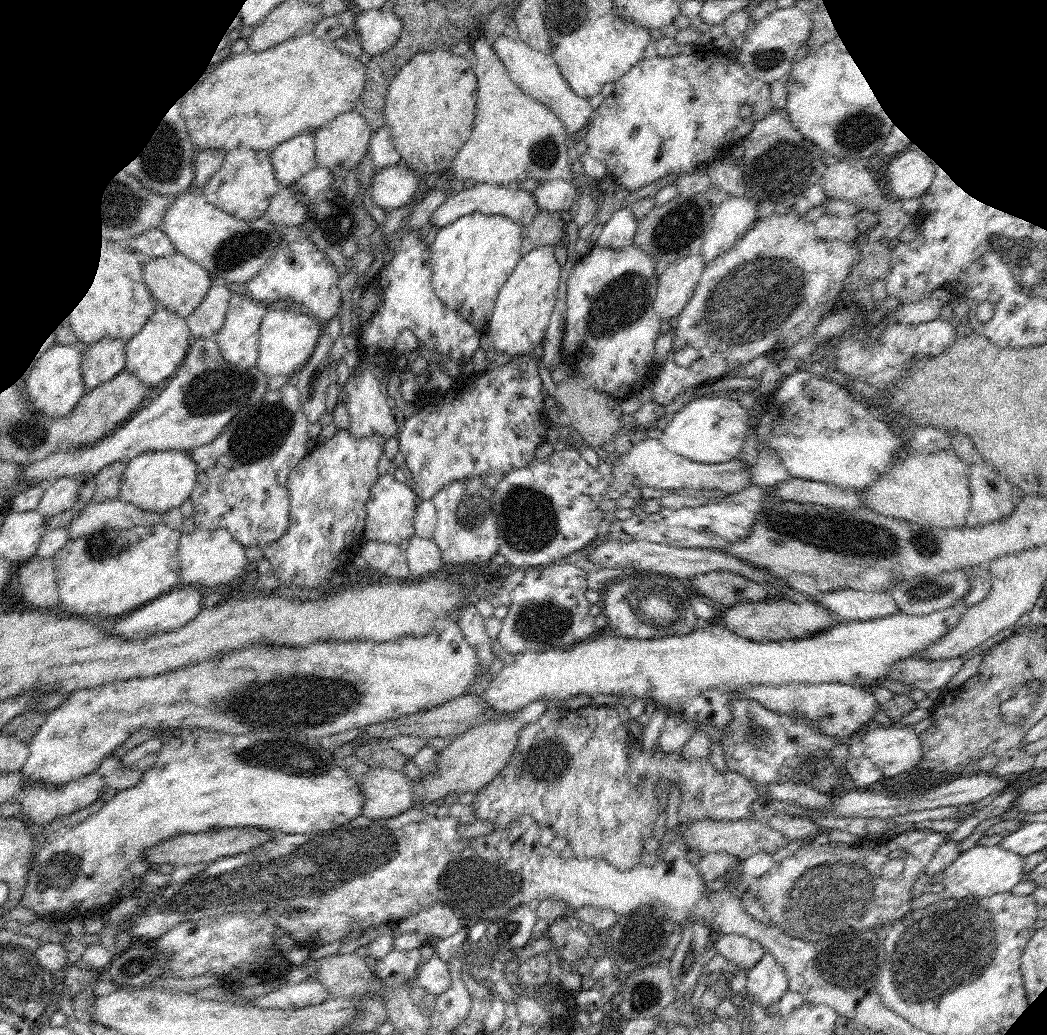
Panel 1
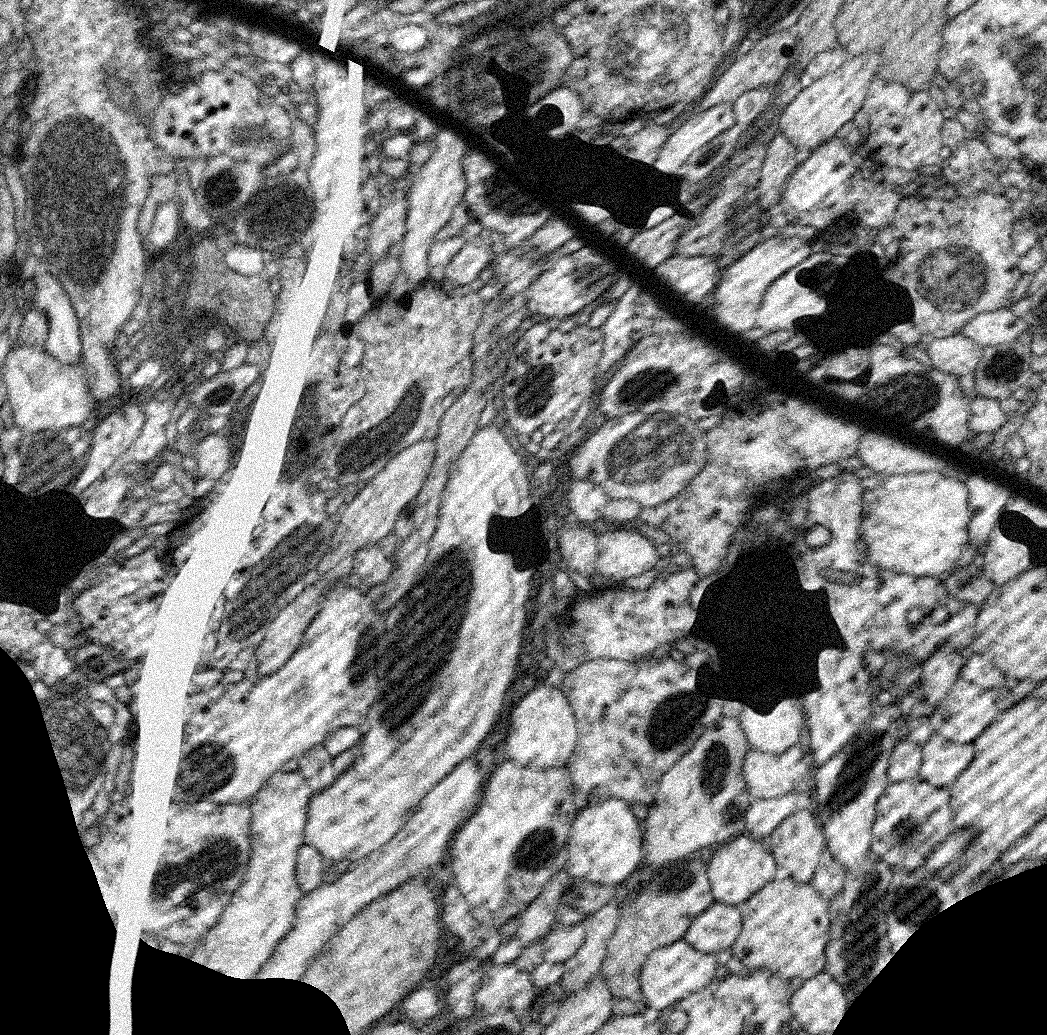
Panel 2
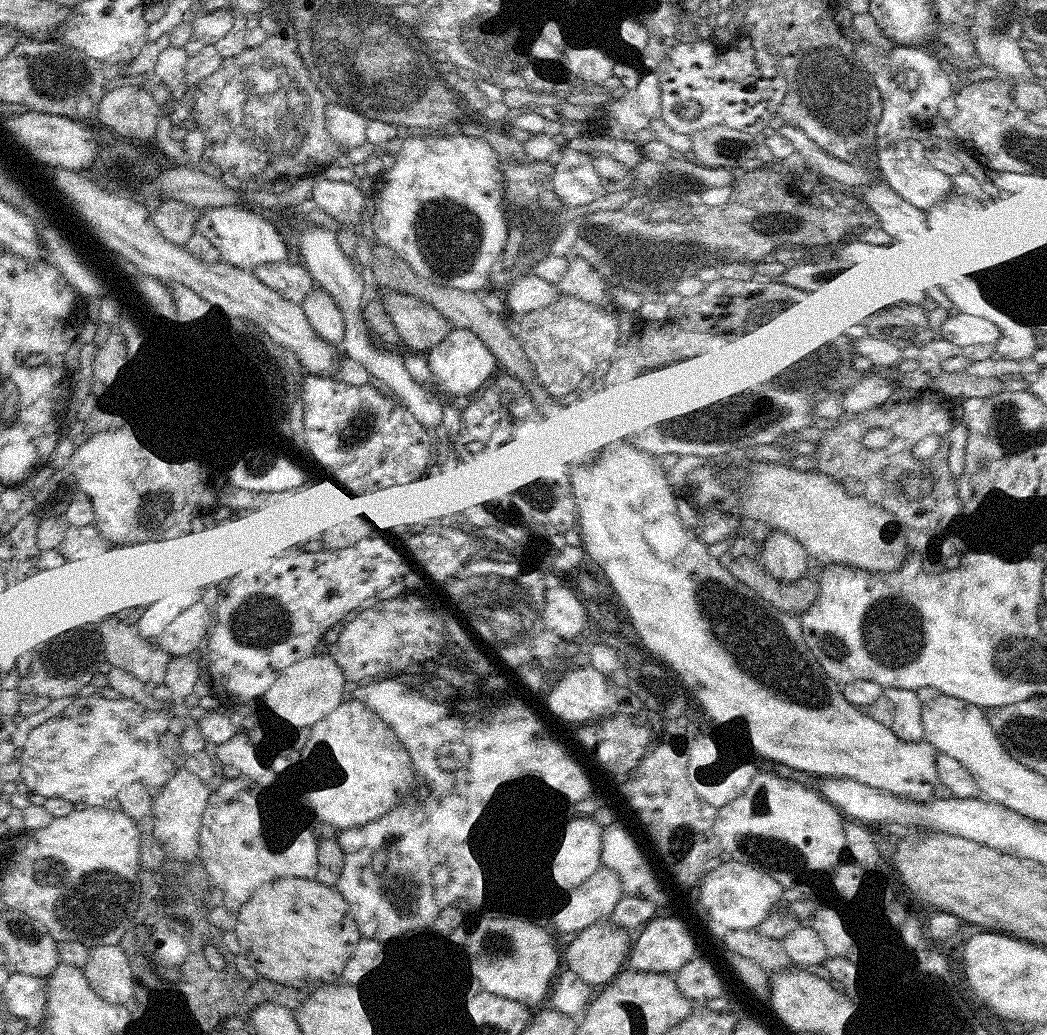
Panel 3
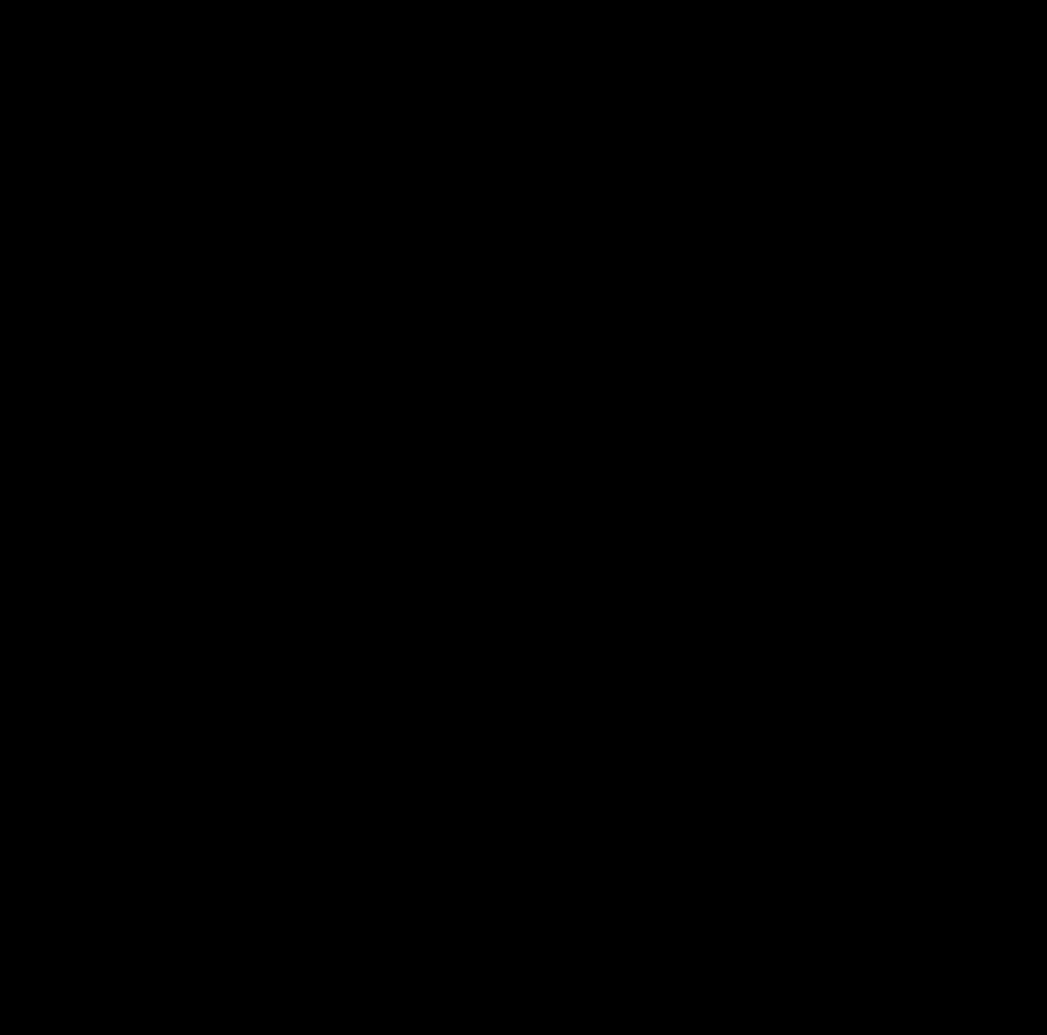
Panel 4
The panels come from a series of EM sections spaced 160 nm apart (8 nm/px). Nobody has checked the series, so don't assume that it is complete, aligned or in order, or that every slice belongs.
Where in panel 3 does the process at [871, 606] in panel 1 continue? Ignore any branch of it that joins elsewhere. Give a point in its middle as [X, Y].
[321, 312]

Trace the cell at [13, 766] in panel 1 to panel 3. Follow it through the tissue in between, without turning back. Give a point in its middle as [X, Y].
[950, 772]

